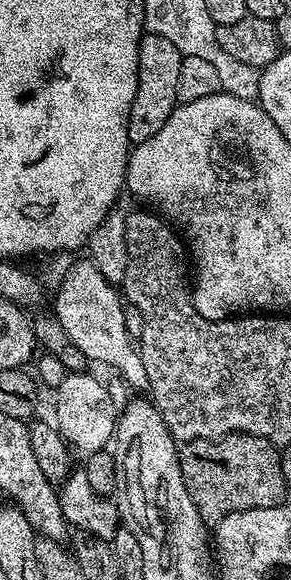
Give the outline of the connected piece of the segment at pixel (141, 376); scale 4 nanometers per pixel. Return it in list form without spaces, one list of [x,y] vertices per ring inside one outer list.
[[[89,257],[73,262],[65,271],[55,295],[53,314],[69,339],[92,362],[117,369],[124,381],[140,391],[147,390],[148,374],[133,339],[129,337],[125,309],[118,288],[106,281]]]

